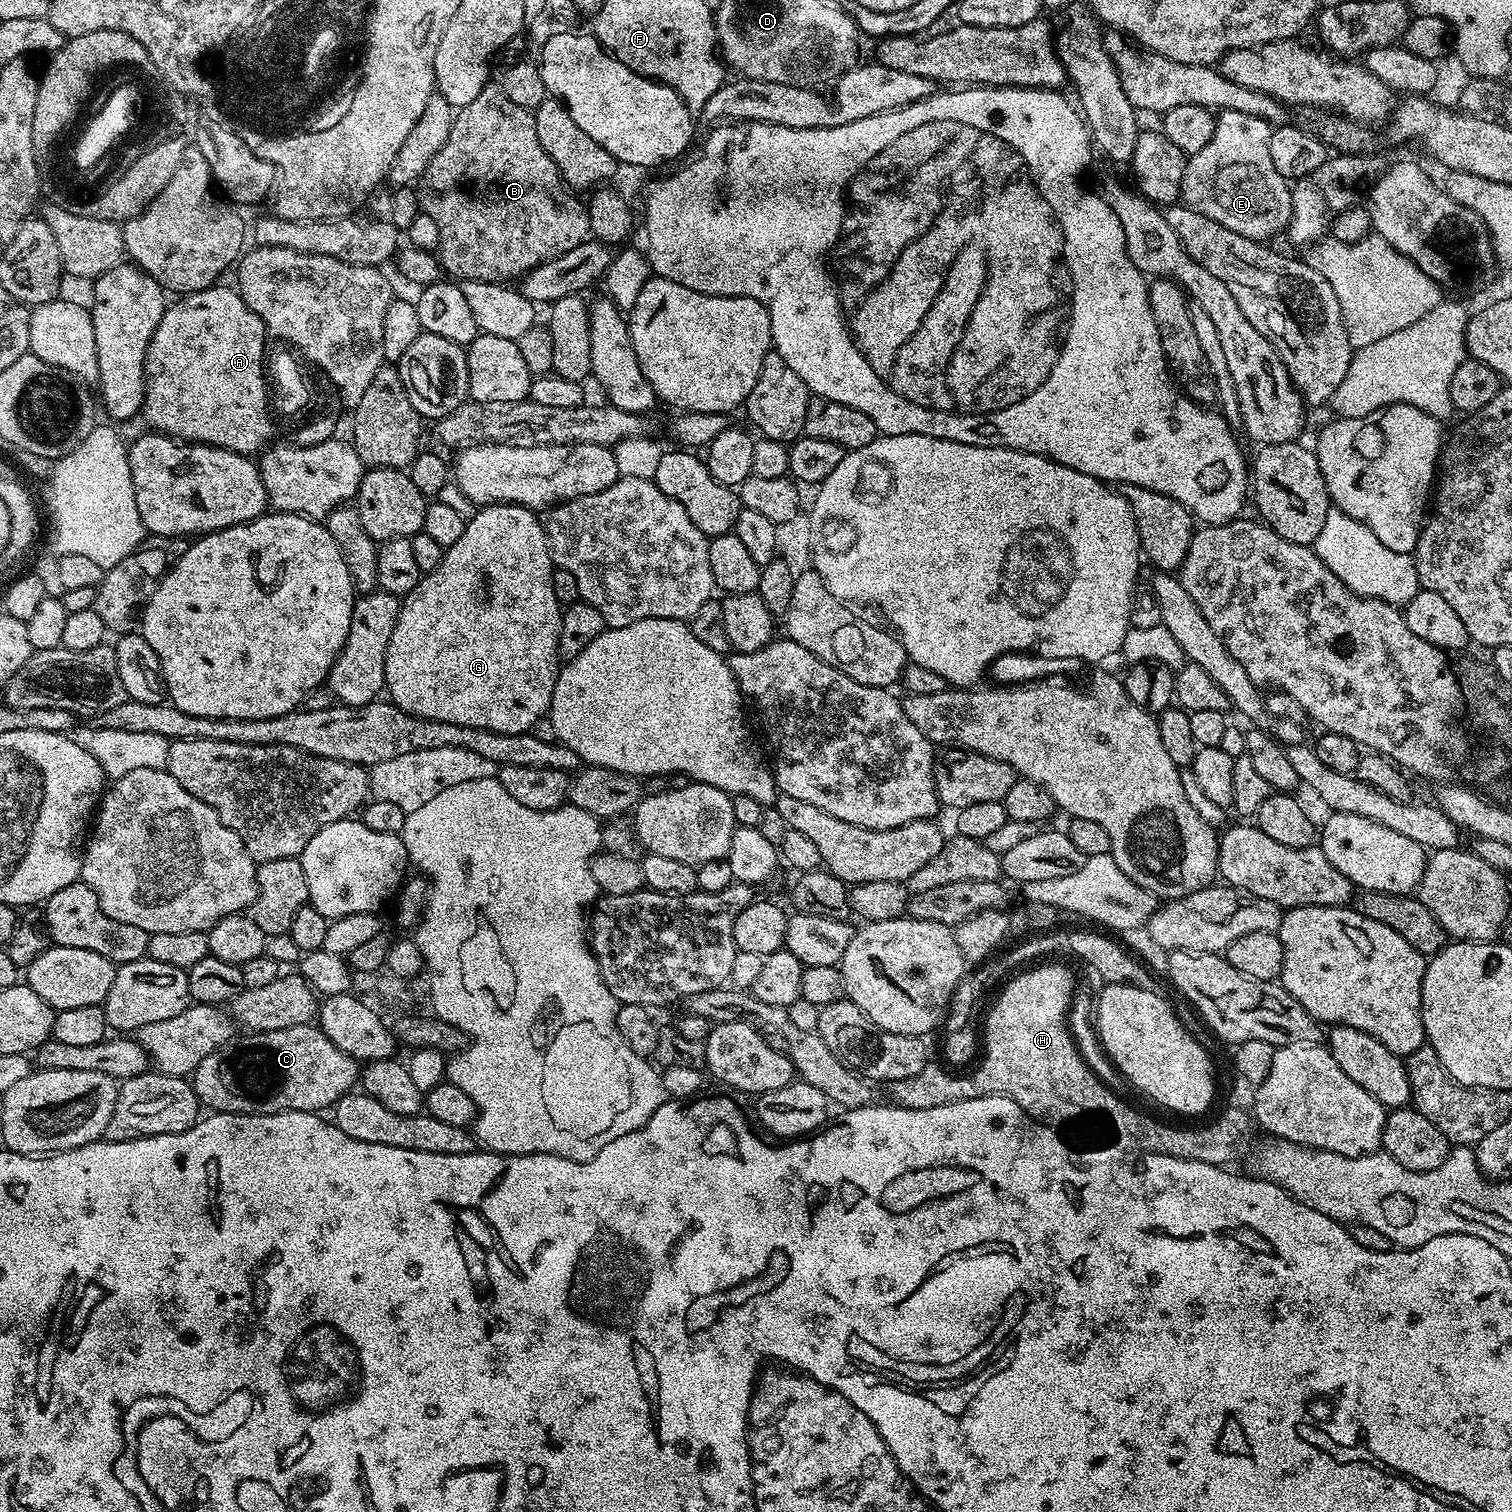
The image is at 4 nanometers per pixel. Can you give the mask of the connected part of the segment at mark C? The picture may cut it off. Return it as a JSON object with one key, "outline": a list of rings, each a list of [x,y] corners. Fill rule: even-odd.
{"outline":[[[315,1023],[242,1036],[234,1038],[204,1058],[193,1072],[192,1085],[196,1096],[205,1107],[210,1106],[211,1111],[241,1113],[246,1116],[265,1116],[279,1112],[320,1114],[335,1106],[345,1092],[351,1092],[357,1087],[361,1065],[350,1054],[338,1050],[338,1046],[334,1046],[334,1042],[330,1042],[330,1038],[326,1038],[326,1034]]]}

